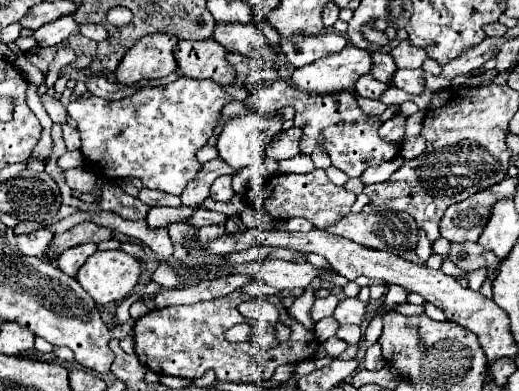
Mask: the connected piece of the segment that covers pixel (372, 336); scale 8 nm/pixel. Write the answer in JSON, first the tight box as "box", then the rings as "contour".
{"box":[361,306,388,348],"contour":[[[384,306],[382,308],[379,308],[373,319],[370,321],[368,328],[365,332],[365,338],[361,342],[361,346],[368,348],[372,344],[376,343],[378,341],[378,338],[381,335],[382,332],[382,316],[388,312]]]}

